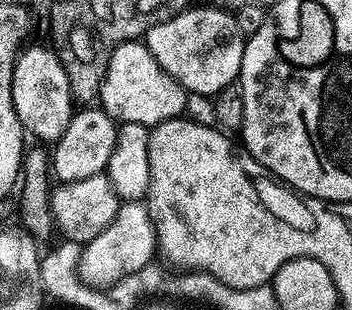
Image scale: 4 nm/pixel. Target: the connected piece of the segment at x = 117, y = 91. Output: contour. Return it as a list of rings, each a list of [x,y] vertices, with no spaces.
[[[146,42],[122,43],[109,61],[104,81],[99,86],[98,102],[102,110],[119,123],[143,123],[148,129],[166,119],[177,119],[184,114],[188,92],[175,79],[170,79],[157,65]]]

